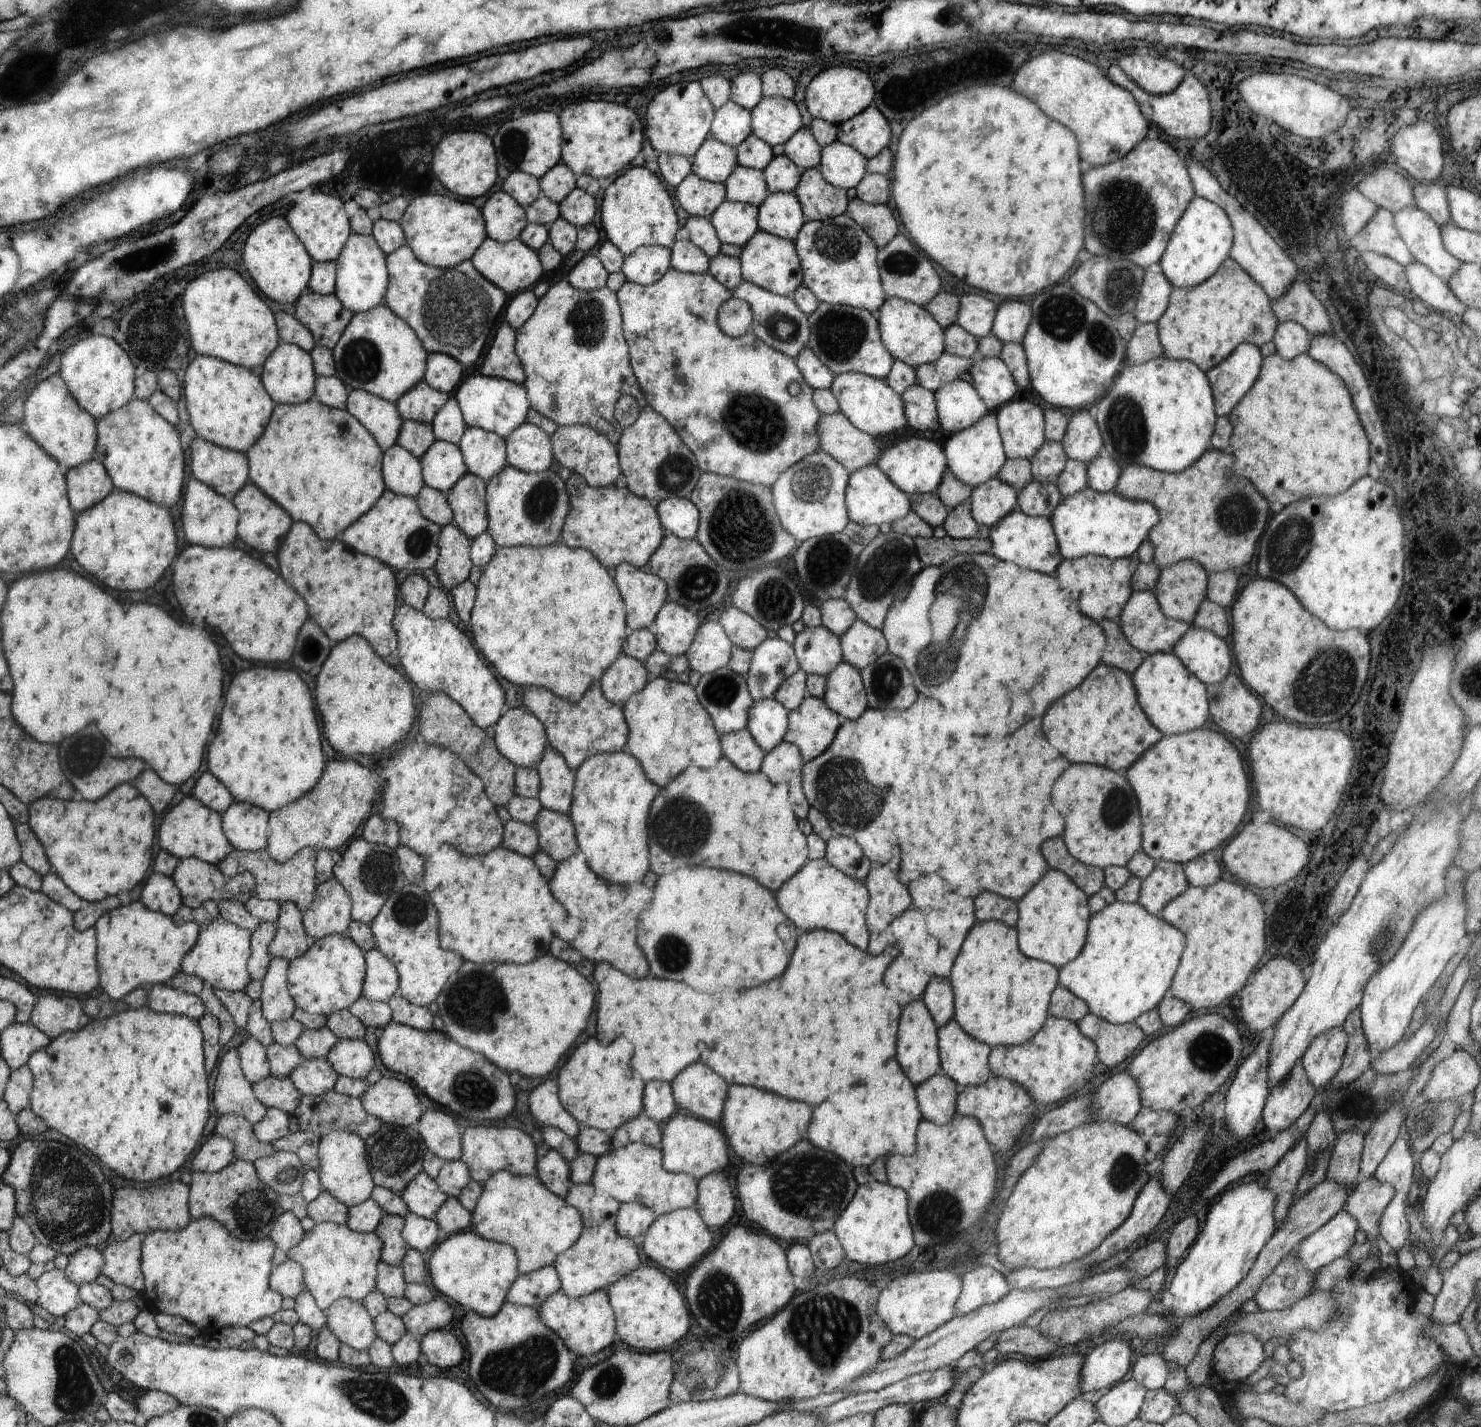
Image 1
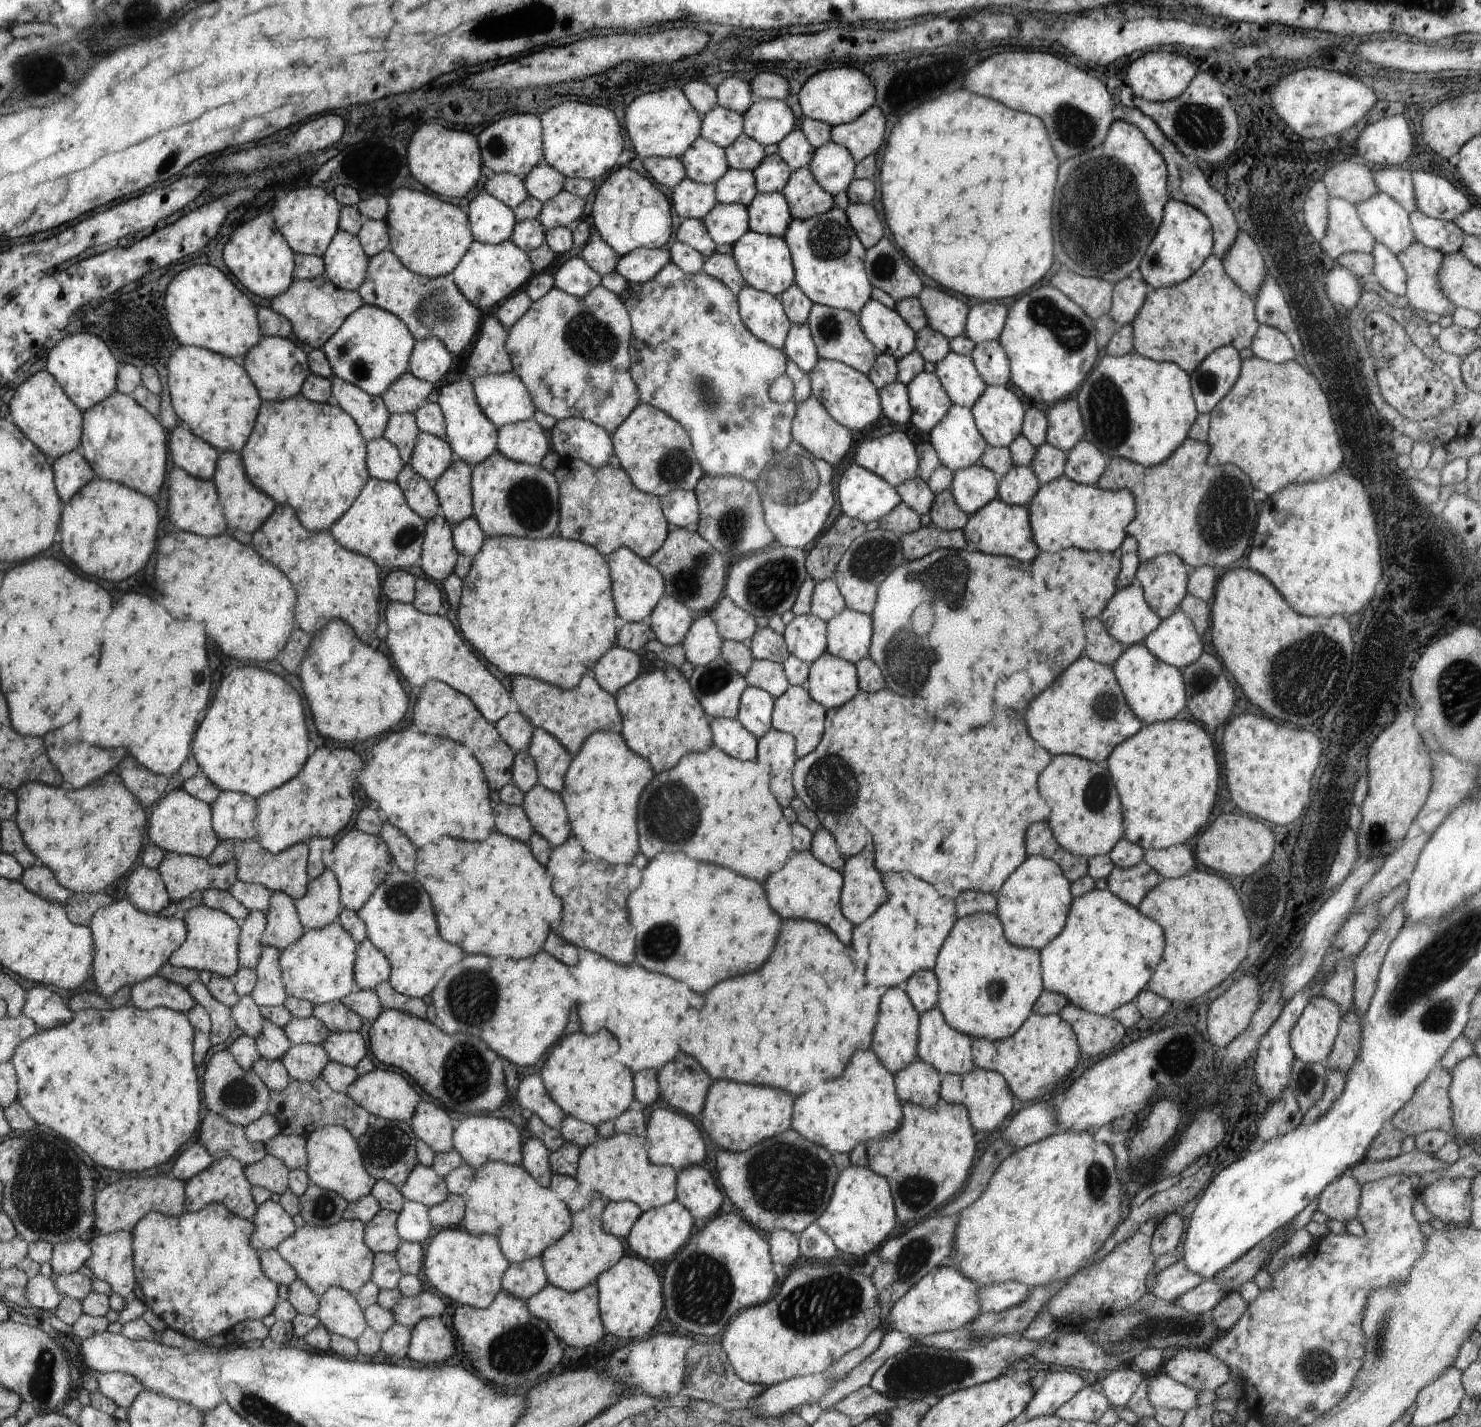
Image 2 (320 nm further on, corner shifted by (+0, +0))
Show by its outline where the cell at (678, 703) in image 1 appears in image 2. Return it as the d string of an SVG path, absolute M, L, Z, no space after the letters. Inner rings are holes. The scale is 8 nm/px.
M679 668L642 671L638 678L618 690L616 699L624 719L620 734L630 742L630 750L638 750L642 758L654 762L654 770L668 770L685 754L711 748L713 734L708 730L708 716Z

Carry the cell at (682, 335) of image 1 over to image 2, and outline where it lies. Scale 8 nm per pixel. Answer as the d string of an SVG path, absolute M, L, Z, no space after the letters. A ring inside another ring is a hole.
M670 261L654 278L643 283L630 283L629 289L622 293L620 298L625 303L631 320L632 338L630 339L629 351L632 364L630 365L630 374L634 382L638 382L637 390L642 390L641 403L658 407L658 410L665 411L666 414L682 423L682 426L689 432L689 437L694 438L693 449L698 450L697 461L700 463L704 475L714 475L715 477L739 476L752 482L761 478L765 466L772 460L774 453L786 449L794 441L792 426L793 418L797 412L797 402L776 402L769 395L769 388L774 380L785 374L785 364L788 362L788 358L784 351L770 346L769 343L762 342L755 336L745 325L741 316L738 316L736 295L730 290L730 287L707 275L704 271L690 274Z

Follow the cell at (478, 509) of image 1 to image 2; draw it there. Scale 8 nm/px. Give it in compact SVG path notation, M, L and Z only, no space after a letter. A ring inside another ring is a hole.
M454 458L454 462L432 483L440 499L440 514L458 524L473 514L473 494L470 494L470 464Z

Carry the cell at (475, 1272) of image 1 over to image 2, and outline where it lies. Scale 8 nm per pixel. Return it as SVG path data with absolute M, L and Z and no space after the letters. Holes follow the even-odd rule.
M461 1227L443 1228L436 1236L432 1236L424 1248L422 1274L438 1290L438 1294L458 1304L485 1309L504 1288L501 1278L509 1265L509 1259L505 1257L500 1242L494 1235L473 1235Z

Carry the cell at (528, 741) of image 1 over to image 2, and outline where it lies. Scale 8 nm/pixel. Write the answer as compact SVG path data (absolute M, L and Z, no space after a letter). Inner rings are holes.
M520 711L506 714L496 722L497 730L514 752L526 751L536 729L533 723Z

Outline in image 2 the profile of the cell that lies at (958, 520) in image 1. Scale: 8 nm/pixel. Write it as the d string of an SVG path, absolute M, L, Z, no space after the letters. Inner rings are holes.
M950 488L935 494L928 516L934 525L948 530L963 530L969 519L969 514L956 504Z

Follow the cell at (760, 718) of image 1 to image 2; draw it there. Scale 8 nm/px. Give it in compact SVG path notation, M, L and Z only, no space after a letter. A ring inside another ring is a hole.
M756 687L746 688L741 696L738 722L759 739L773 728L772 714L775 704L776 699L765 690Z

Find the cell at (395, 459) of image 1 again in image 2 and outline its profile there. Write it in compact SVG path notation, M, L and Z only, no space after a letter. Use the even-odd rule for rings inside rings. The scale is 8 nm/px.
M383 436L368 442L365 461L369 476L386 482L394 482L405 465L400 448Z

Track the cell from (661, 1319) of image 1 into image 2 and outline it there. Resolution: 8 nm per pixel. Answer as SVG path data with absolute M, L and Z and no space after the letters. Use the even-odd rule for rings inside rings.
M626 1255L594 1282L600 1291L601 1317L606 1332L618 1338L640 1339L658 1322L662 1312L662 1287L656 1270L640 1257Z

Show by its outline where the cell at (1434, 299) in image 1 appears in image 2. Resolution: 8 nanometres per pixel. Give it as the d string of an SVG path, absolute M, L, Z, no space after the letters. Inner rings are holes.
M1376 243L1371 254L1375 265L1373 273L1378 278L1378 284L1397 297L1405 296L1408 276L1402 268L1398 256L1381 243Z

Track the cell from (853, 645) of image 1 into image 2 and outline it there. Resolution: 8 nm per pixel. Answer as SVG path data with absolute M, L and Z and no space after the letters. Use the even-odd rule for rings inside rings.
M846 607L828 622L828 651L838 658L857 663L869 656L873 638L873 619Z

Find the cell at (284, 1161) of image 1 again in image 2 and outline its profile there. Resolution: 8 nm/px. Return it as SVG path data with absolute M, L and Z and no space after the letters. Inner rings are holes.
M268 1154L260 1162L245 1165L246 1178L252 1185L280 1195L289 1188L289 1174L289 1168L281 1160Z

